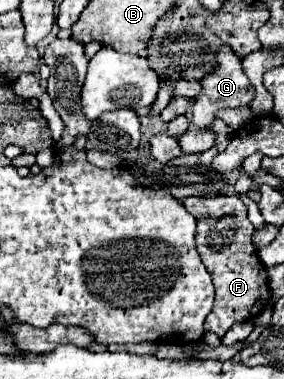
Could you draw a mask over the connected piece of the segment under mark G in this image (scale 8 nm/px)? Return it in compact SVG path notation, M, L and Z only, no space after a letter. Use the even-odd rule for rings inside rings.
M220 46L220 52L216 54L216 66L210 74L206 74L200 80L200 86L202 86L202 90L192 104L192 124L196 128L208 128L216 118L216 110L248 106L254 98L252 84L248 82L248 76L242 70L242 60L234 54L234 50L230 46Z

